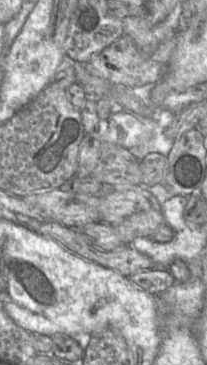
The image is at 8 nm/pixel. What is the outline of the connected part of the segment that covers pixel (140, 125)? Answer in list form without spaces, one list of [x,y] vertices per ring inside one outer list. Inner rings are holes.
[[[154,108],[158,119],[153,131],[134,114],[122,109],[99,121],[99,135],[102,143],[113,143],[128,149],[139,160],[150,153],[166,156],[173,141],[165,135],[166,128],[173,120],[174,113],[164,108]]]

